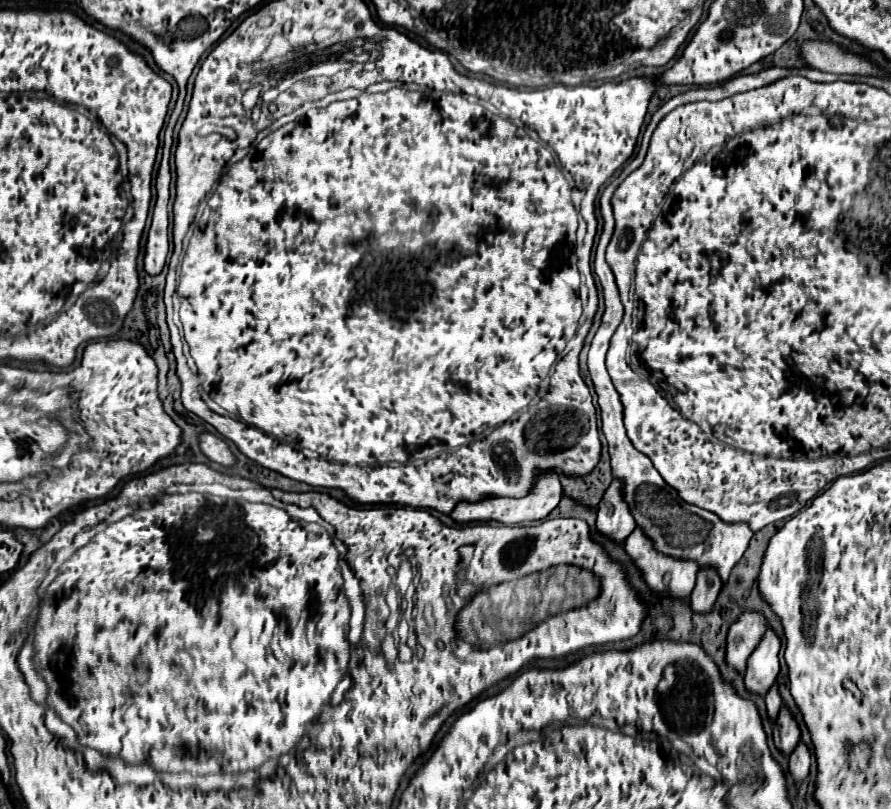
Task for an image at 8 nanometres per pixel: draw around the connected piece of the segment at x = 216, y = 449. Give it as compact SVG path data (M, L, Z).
M202 434L200 436L200 450L212 460L222 464L224 468L232 468L236 464L234 454L230 452L230 448L226 446L224 438L214 436L214 434Z

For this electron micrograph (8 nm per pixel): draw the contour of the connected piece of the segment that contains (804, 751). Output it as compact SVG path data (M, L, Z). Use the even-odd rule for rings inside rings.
M802 742L792 752L792 756L788 760L788 768L790 768L790 774L792 774L792 778L794 778L796 784L800 784L800 782L806 780L808 768L810 768L810 752L808 752L808 748Z

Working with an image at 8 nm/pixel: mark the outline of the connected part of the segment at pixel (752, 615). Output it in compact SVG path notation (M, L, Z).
M744 612L740 620L728 628L724 662L738 670L740 674L744 674L746 660L760 644L764 632L766 632L764 618L758 612Z

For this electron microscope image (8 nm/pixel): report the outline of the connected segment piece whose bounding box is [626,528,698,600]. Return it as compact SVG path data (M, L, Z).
M636 528L628 540L626 540L626 554L632 560L632 564L640 570L646 586L650 592L654 592L658 598L672 598L672 600L684 600L690 596L694 582L696 582L696 572L698 572L698 564L690 562L690 560L674 560L670 556L664 556L660 552L656 552L652 548L652 542L644 536L644 532L640 528Z

